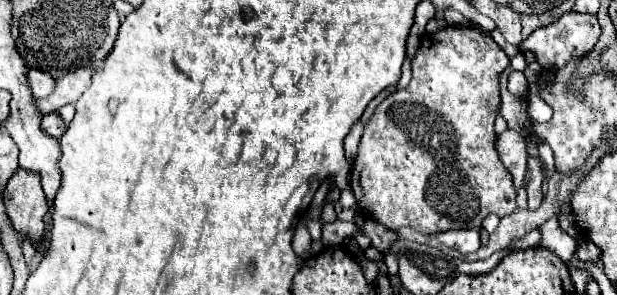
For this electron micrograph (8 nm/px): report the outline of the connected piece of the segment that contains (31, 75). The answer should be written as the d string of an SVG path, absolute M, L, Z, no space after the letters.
M30 69L28 71L28 79L30 79L30 89L34 99L42 99L48 97L54 91L54 79L40 69Z

